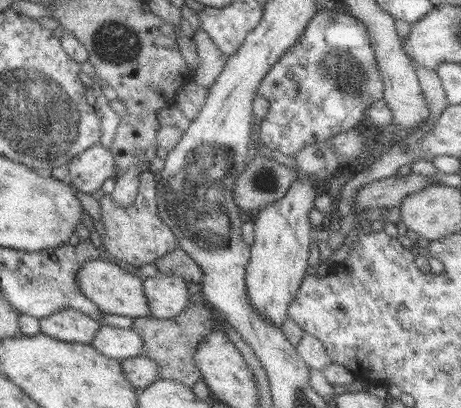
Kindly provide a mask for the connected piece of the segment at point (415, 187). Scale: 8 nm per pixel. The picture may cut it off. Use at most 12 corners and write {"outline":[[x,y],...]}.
{"outline":[[410,172],[359,186],[357,209],[398,207],[434,180]]}

